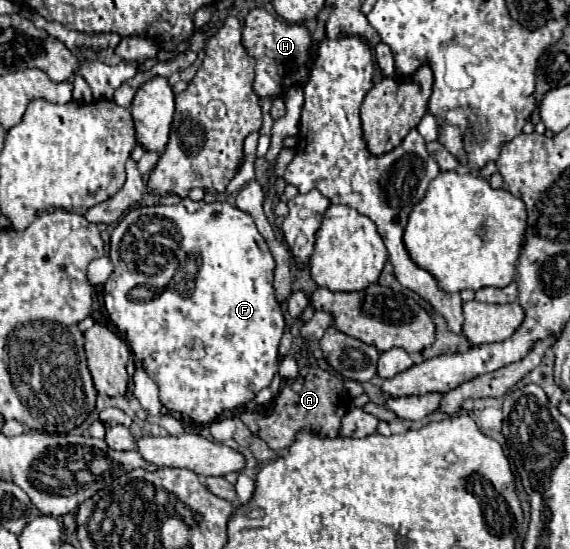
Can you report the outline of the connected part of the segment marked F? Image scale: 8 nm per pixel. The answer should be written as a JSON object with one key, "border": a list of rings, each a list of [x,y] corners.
{"border":[[[179,202],[175,206],[161,206],[161,204],[135,206],[123,216],[123,220],[111,232],[109,258],[115,266],[115,270],[113,270],[111,278],[105,282],[103,302],[109,312],[109,318],[113,320],[113,324],[121,332],[121,336],[129,342],[133,356],[143,362],[147,374],[159,386],[161,404],[173,412],[189,416],[197,424],[209,424],[219,418],[223,410],[237,410],[241,406],[247,406],[259,390],[263,390],[263,388],[267,388],[267,384],[271,384],[271,378],[277,372],[277,348],[279,348],[279,340],[285,332],[285,320],[283,320],[283,312],[275,298],[275,288],[273,288],[275,260],[273,260],[263,236],[259,234],[251,214],[231,206],[229,202],[213,202],[213,204],[201,202],[201,210],[197,210],[197,212],[189,212],[185,208],[185,204],[195,204],[195,202]]]}

